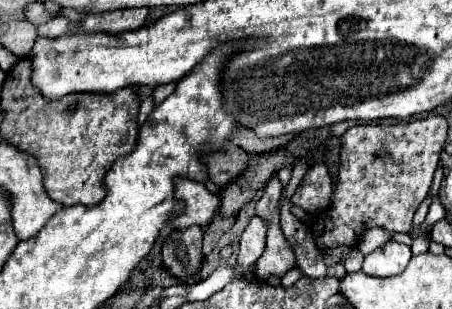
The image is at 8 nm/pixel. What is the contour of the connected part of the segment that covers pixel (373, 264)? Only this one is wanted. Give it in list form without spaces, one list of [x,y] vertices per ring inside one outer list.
[[[388,242],[364,258],[362,272],[378,278],[396,276],[402,274],[402,270],[406,270],[410,258],[412,258],[410,246],[400,242]]]

